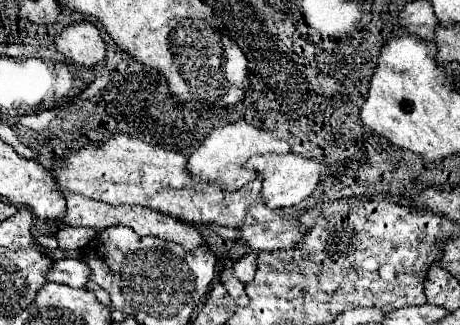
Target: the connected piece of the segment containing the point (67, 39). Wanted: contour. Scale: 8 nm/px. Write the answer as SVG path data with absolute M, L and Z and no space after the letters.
M79 22L65 28L59 34L55 46L65 56L65 60L85 68L93 68L105 58L103 38L99 30L89 22Z

